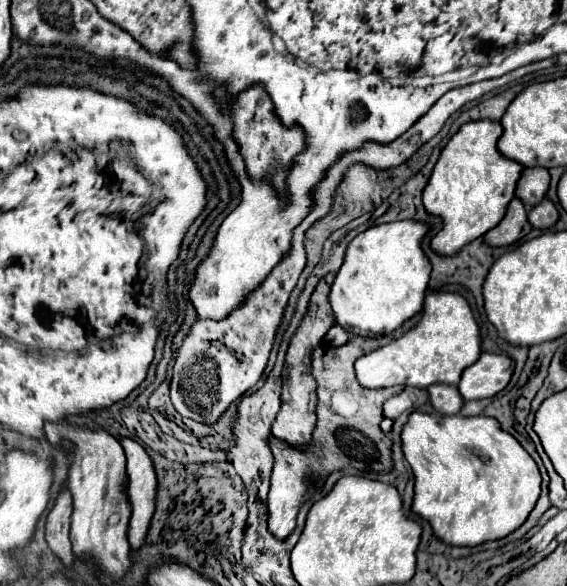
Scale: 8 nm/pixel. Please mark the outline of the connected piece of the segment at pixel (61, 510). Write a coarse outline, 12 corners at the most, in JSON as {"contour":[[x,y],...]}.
{"contour":[[66,486],[46,518],[46,542],[72,564],[72,496]]}

